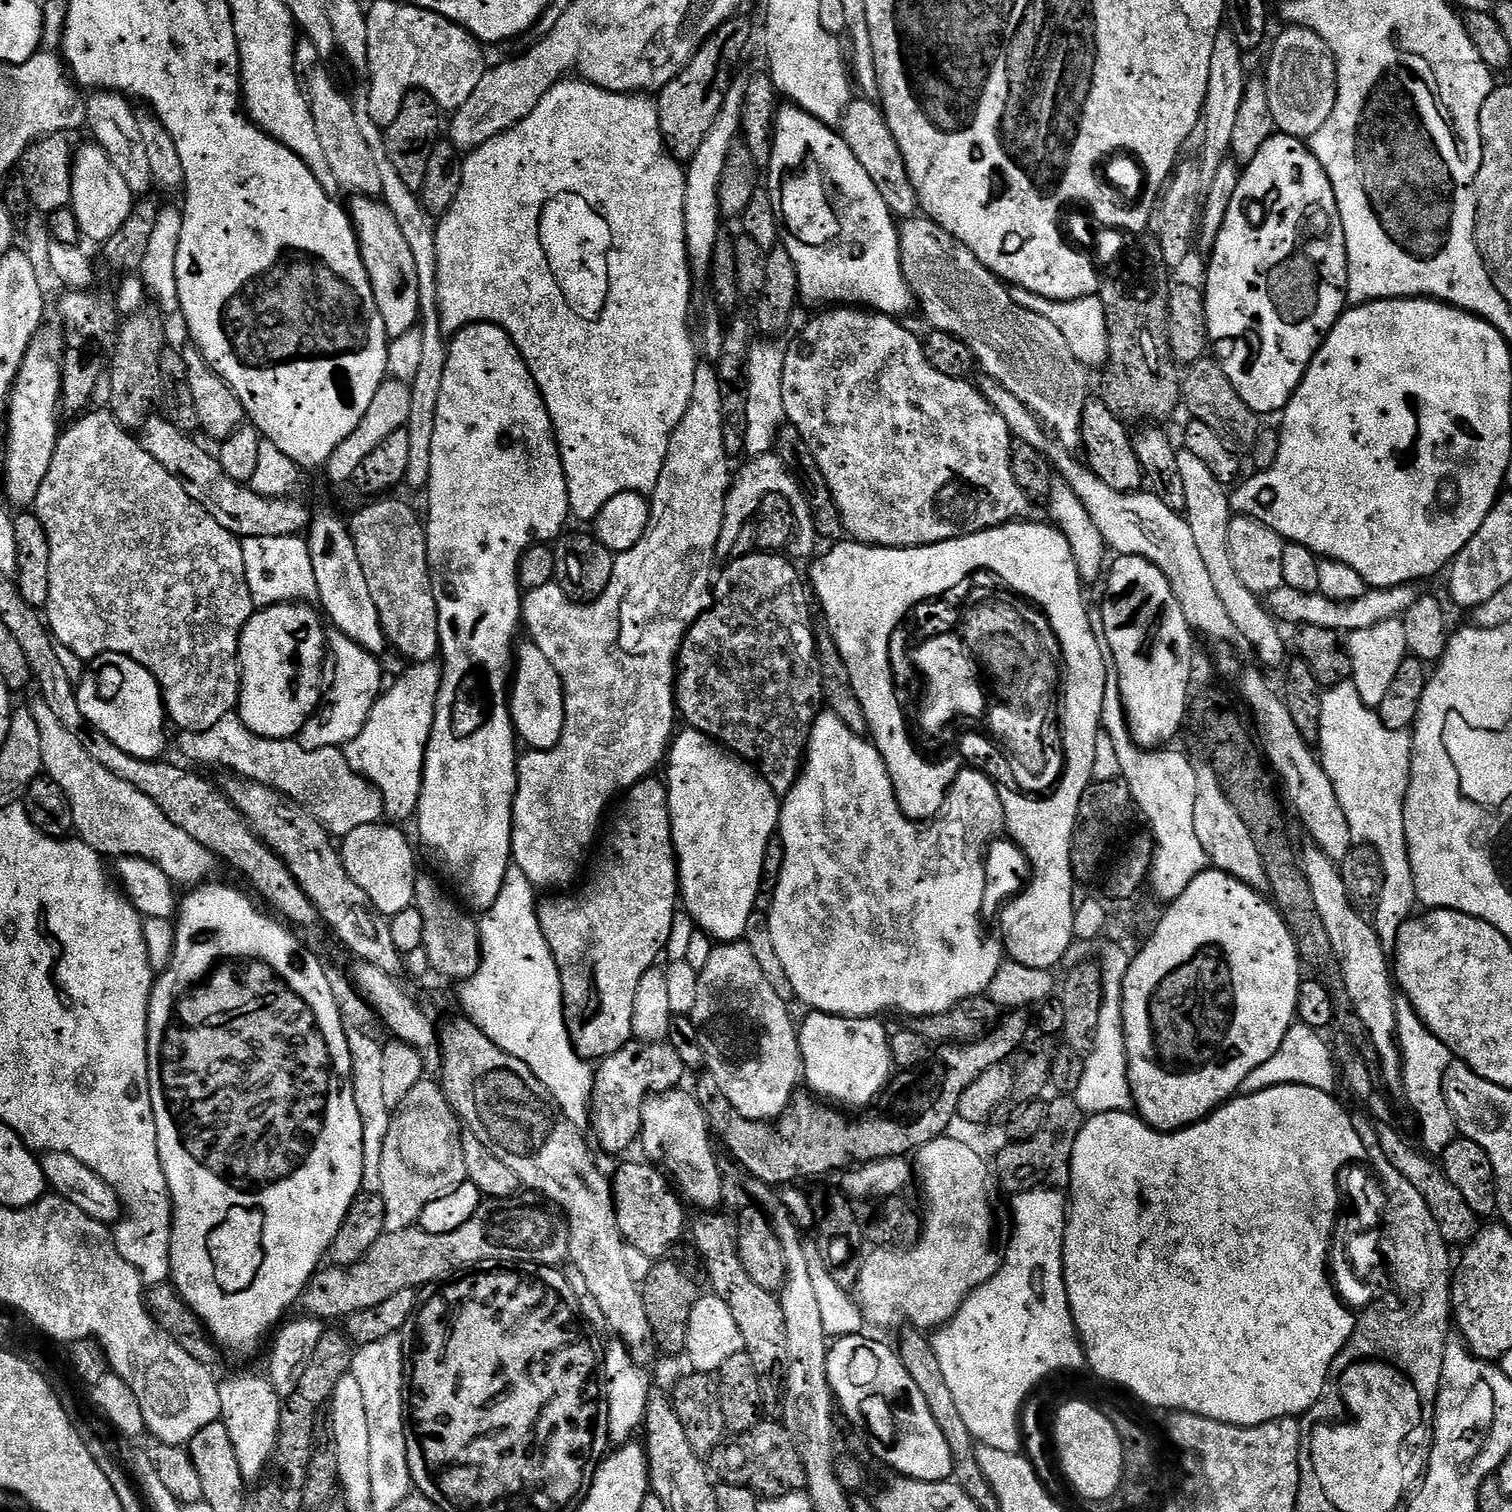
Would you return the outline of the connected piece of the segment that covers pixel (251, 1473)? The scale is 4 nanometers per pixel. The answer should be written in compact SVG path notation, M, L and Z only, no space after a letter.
M263 1375L232 1376L219 1381L220 1420L230 1434L234 1454L238 1456L238 1470L242 1470L245 1481L256 1482L265 1475L272 1451L276 1448L282 1398L277 1395L272 1383Z

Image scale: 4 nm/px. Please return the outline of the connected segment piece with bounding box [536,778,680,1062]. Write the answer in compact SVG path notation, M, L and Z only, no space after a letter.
M645 778L639 780L633 788L623 793L622 799L615 805L616 817L612 825L607 828L602 836L604 849L596 860L596 873L592 876L592 884L584 888L581 896L560 896L564 894L552 894L549 900L541 899L536 906L538 922L542 926L542 934L554 954L554 962L558 966L558 974L562 982L562 994L564 995L564 1017L568 1033L572 1039L574 1050L582 1059L589 1062L602 1062L608 1056L618 1054L622 1046L626 1046L633 1039L632 1023L634 1022L634 994L638 994L638 982L642 982L642 974L646 970L657 967L658 958L665 955L665 948L670 938L671 927L678 922L678 897L680 896L680 866L676 862L676 847L672 841L672 823L670 822L670 806L668 805L668 785L663 779Z

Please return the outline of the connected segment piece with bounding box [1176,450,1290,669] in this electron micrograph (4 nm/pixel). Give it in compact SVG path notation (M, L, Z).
M1180 450L1177 451L1176 457L1178 470L1182 473L1182 486L1186 490L1186 510L1183 515L1194 534L1194 543L1198 545L1202 563L1214 582L1214 590L1217 591L1222 606L1226 606L1226 614L1230 614L1230 620L1234 622L1236 636L1244 639L1256 651L1261 662L1265 664L1265 669L1279 669L1290 656L1287 646L1284 645L1284 636L1280 633L1281 625L1262 603L1261 597L1246 590L1242 578L1238 578L1238 570L1234 570L1234 558L1230 558L1230 522L1234 513L1229 489L1222 482L1218 482L1214 474L1210 474L1209 468L1195 454Z

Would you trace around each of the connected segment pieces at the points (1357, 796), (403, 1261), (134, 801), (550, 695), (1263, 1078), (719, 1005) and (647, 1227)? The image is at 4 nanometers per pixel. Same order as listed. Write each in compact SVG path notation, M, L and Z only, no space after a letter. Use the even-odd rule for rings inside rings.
M1347 680L1327 689L1322 695L1318 755L1330 782L1334 782L1334 794L1338 794L1338 806L1342 806L1342 814L1346 814L1346 822L1350 822L1350 834L1353 841L1357 845L1372 849L1382 862L1384 885L1382 894L1378 898L1378 914L1374 927L1385 949L1395 949L1396 942L1400 939L1400 928L1408 923L1418 908L1404 821L1404 799L1410 786L1410 770L1412 769L1412 733L1411 731L1386 730L1386 726L1380 724L1379 715L1369 710L1360 701L1358 690L1352 685L1351 680Z
M485 1199L470 1222L462 1222L462 1226L458 1226L458 1230L450 1230L450 1234L426 1234L419 1226L384 1232L378 1242L370 1246L368 1253L354 1262L354 1266L328 1266L317 1271L304 1289L302 1305L308 1311L305 1313L321 1322L344 1322L362 1310L370 1310L370 1306L386 1302L386 1298L402 1290L439 1286L465 1270L487 1264L539 1264L542 1268L559 1269L560 1263L568 1260L568 1226L563 1215L546 1206L543 1199L520 1199Z
M36 702L30 711L34 722L38 722L38 738L42 738L44 772L66 790L74 814L74 832L79 839L105 858L133 856L154 862L177 886L200 886L211 877L208 875L218 865L214 853L174 826L174 822L170 822L170 818L166 818L140 790L134 790L134 786L110 774L106 766L98 766L98 762L86 754L78 738L67 733L62 722L58 722L50 706Z
M531 642L521 643L518 655L514 660L514 675L510 681L510 707L512 709L512 725L521 741L528 743L529 749L545 752L562 738L562 730L566 722L566 702L564 687L558 670L538 646Z
M1299 1022L1293 1023L1286 1038L1282 1038L1282 1046L1278 1046L1278 1054L1274 1054L1274 1058L1270 1058L1270 1062L1262 1062L1262 1066L1258 1066L1258 1070L1253 1070L1250 1078L1246 1078L1246 1082L1242 1082L1240 1092L1247 1094L1270 1090L1274 1086L1283 1084L1301 1084L1310 1086L1314 1090L1335 1093L1337 1091L1336 1080L1338 1084L1338 1065L1330 1044L1328 1048L1327 1042L1320 1036L1323 1035L1317 1029Z
M717 943L715 947L704 968L702 964L699 969L698 1002L694 1002L691 1014L702 1042L704 1062L715 1087L726 1094L730 1106L734 1106L742 1118L771 1122L788 1109L802 1080L804 1063L798 1024L788 1013L790 1005L774 994L774 986L770 986L766 974L762 974L762 966L758 966L758 958L754 958L754 950L750 950L748 943Z
M643 1163L624 1164L621 1168L619 1165L615 1169L610 1180L612 1201L616 1207L616 1225L625 1245L633 1253L641 1252L648 1262L659 1262L671 1253L668 1251L679 1242L683 1232L685 1235L686 1218L684 1220L682 1216L677 1197L668 1193L669 1181L661 1169L651 1163Z

